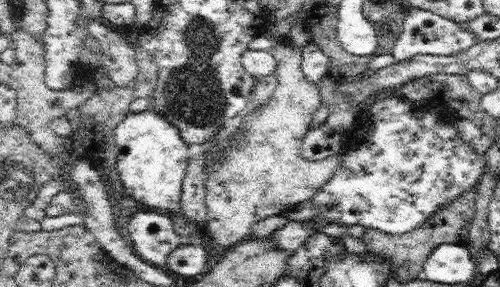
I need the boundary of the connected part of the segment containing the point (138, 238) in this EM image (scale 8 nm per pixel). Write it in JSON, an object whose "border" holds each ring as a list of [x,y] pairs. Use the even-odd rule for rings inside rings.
{"border":[[[156,210],[135,211],[123,226],[137,256],[166,269],[167,256],[181,244],[181,236],[174,231],[169,215]]]}

